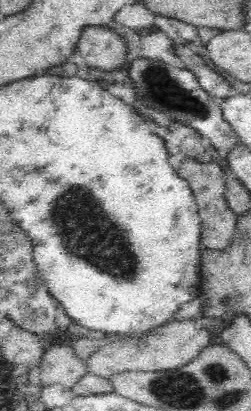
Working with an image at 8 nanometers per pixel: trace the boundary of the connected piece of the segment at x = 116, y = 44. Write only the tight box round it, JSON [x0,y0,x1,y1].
[76,24,126,71]

